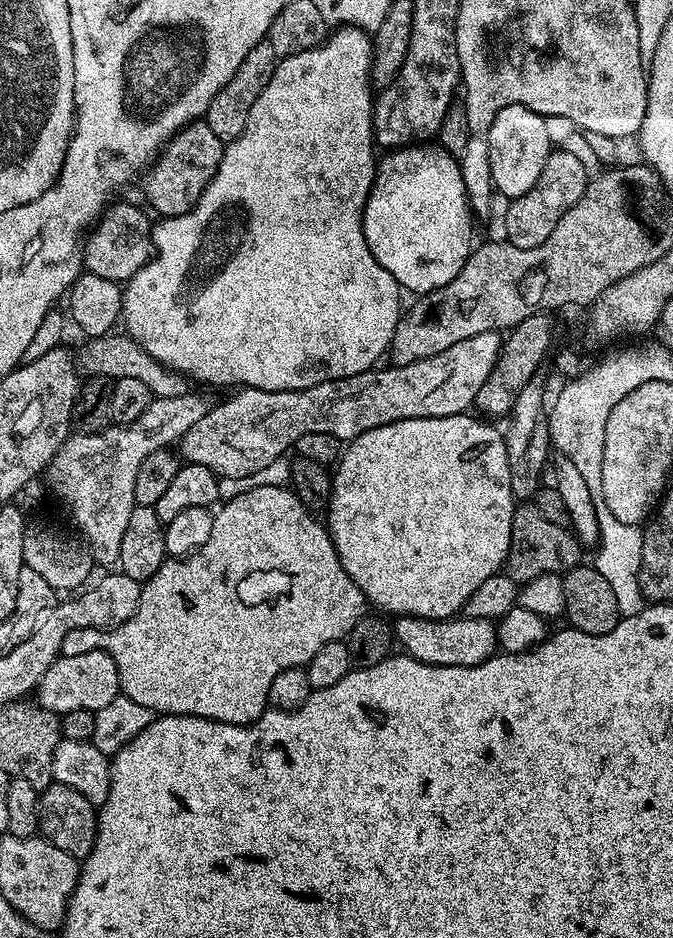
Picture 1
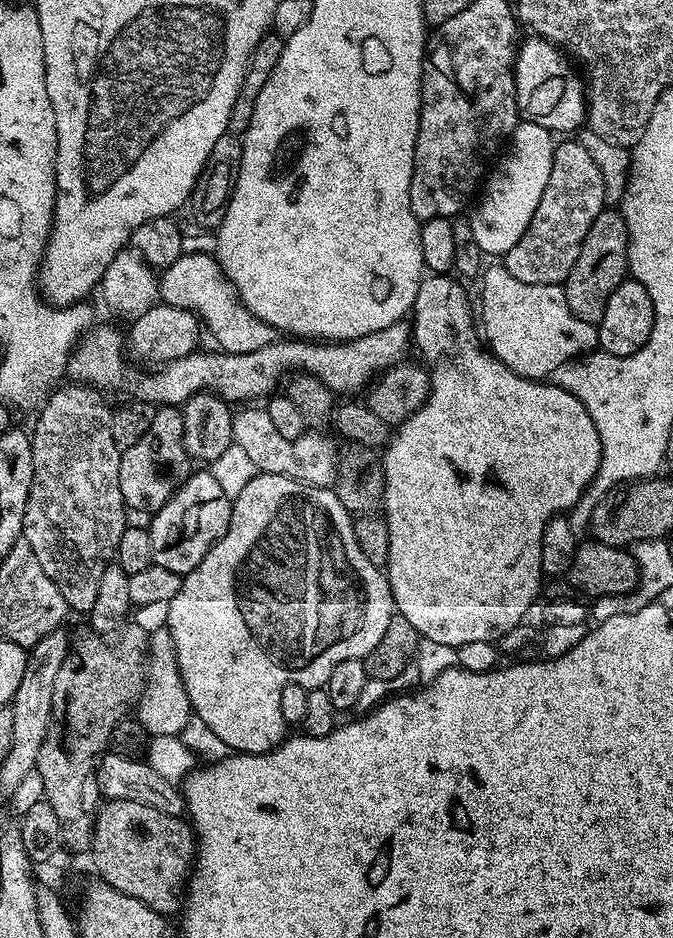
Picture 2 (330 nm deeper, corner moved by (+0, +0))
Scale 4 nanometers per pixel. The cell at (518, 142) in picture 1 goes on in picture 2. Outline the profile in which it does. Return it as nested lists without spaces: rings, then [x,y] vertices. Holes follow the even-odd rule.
[[[521,119],[512,132],[503,153],[504,161],[500,164],[500,176],[489,175],[483,181],[482,191],[471,209],[470,223],[474,230],[474,242],[478,242],[485,257],[503,257],[526,234],[538,202],[542,202],[542,193],[546,191],[546,182],[550,182],[550,166],[554,166],[554,150],[557,141],[551,128],[538,126],[538,122]]]

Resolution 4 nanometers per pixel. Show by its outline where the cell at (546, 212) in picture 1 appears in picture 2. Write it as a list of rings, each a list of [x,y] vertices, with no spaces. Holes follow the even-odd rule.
[[[561,139],[554,150],[554,166],[550,166],[550,182],[546,182],[542,202],[538,202],[538,210],[534,210],[534,218],[530,218],[530,226],[526,226],[526,234],[522,234],[518,246],[504,253],[503,267],[508,268],[510,274],[518,278],[518,282],[563,285],[568,279],[570,270],[574,270],[574,262],[578,262],[580,247],[592,230],[594,218],[598,218],[598,214],[605,211],[605,208],[603,178],[599,167],[595,165],[590,153],[586,151],[584,145],[580,144],[579,139]]]

